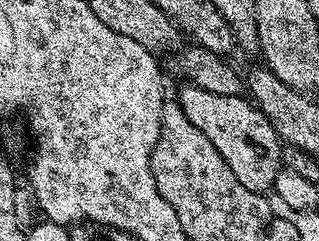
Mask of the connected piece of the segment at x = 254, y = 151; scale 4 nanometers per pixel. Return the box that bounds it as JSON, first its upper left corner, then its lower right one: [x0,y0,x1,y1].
[176,82,284,193]

